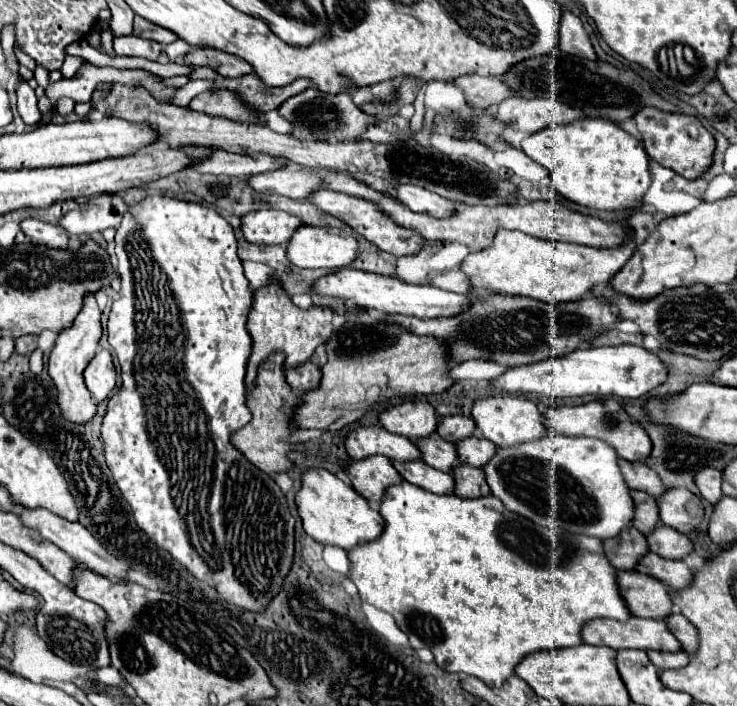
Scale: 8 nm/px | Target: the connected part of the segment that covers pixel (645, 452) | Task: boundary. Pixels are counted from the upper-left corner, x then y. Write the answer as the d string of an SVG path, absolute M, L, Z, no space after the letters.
M605 400L605 402L589 402L581 406L557 406L547 412L547 422L551 430L563 436L593 436L601 438L607 444L611 444L619 458L627 462L643 462L651 454L651 440L647 432L643 430L641 424L629 422L627 414L615 400Z

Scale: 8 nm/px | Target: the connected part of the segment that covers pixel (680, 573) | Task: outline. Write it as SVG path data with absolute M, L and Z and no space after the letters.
M649 552L645 558L641 558L637 570L665 582L665 586L671 590L683 590L683 588L691 586L691 580L695 576L695 572L685 562L663 560L653 552Z

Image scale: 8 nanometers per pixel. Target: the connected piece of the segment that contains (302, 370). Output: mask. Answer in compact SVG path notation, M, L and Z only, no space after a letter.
M305 362L303 366L285 370L285 378L289 382L289 386L293 388L295 394L303 396L309 390L315 390L321 384L321 368L315 362Z

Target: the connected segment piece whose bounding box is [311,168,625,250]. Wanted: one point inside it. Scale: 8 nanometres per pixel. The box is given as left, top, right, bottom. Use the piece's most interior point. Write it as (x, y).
(475, 226)

